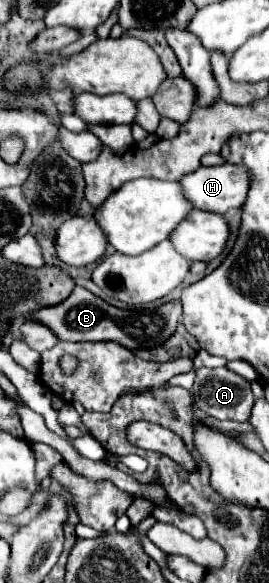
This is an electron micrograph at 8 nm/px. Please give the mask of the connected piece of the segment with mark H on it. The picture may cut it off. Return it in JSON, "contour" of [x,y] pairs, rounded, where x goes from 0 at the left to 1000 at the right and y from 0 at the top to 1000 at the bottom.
{"contour":[[[851,280],[814,286],[740,286],[732,293],[688,300],[665,314],[688,324],[688,338],[703,338],[725,358],[762,358],[784,365],[836,369],[859,358],[903,355],[926,328],[926,290],[911,290],[903,283],[851,283]]]}

